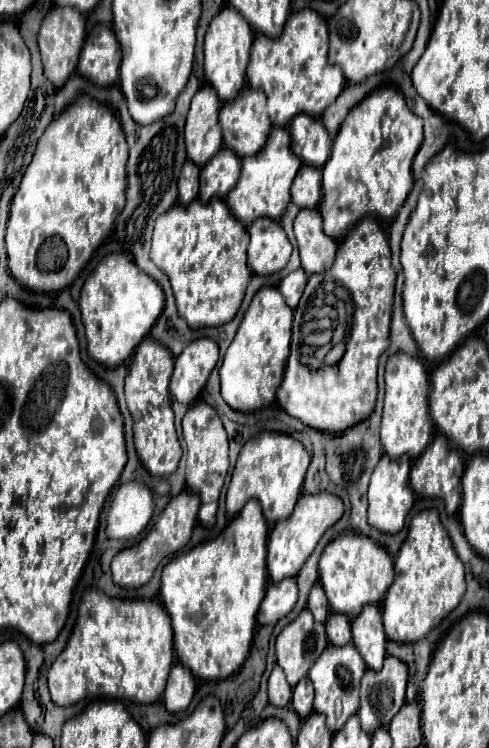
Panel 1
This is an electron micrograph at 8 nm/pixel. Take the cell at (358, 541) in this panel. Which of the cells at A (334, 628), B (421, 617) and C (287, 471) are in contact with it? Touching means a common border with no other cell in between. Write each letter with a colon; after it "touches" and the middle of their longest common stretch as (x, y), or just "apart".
A: touches (342, 613)
B: touches (391, 583)
C: apart

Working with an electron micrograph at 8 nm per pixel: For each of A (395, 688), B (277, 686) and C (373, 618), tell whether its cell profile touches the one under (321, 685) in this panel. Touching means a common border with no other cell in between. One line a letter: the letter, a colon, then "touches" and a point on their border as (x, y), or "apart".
A: touches (360, 690)
B: apart
C: touches (360, 654)

